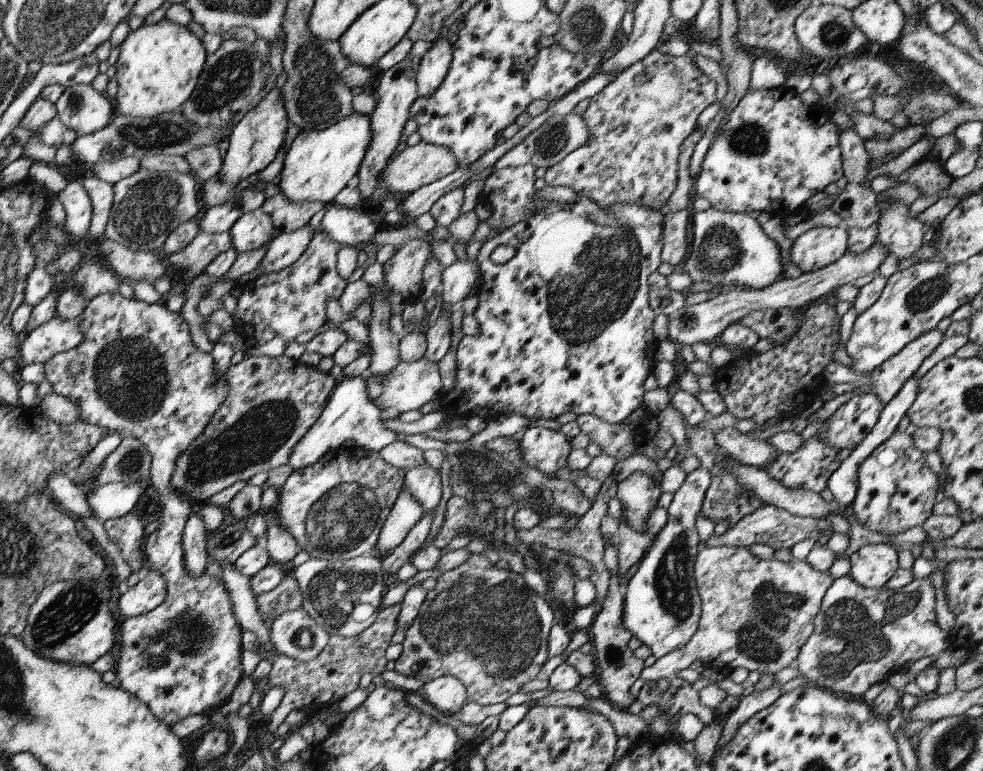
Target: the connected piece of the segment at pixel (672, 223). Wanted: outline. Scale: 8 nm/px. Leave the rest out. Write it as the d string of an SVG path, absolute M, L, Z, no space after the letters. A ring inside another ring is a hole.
M691 208L665 212L663 216L663 248L661 264L677 266L687 254L687 226L691 224Z

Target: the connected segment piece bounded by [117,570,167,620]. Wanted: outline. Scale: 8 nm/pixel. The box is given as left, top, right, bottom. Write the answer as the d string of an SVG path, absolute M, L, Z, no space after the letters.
M149 570L145 580L139 580L123 596L117 596L117 610L121 618L135 618L155 610L167 596L167 586L159 572Z

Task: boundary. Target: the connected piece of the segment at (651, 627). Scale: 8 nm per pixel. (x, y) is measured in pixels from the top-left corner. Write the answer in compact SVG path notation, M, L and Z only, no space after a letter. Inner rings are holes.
M701 466L685 476L685 482L673 494L673 500L667 508L665 528L657 532L651 548L641 558L635 574L629 578L623 590L623 628L633 638L637 638L641 646L647 646L655 660L677 648L683 648L699 626L701 600L693 578L693 566L701 548L695 530L695 516L701 512L709 484L711 474Z

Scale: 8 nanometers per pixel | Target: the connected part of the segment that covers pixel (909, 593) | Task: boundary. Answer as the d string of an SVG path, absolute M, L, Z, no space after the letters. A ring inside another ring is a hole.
M849 576L837 578L831 588L827 588L819 612L813 618L813 632L805 640L803 648L799 648L797 656L797 672L805 680L809 680L811 686L827 692L841 692L843 696L849 694L849 698L863 698L865 692L873 684L887 682L893 674L899 674L907 662L917 662L921 658L943 654L949 648L949 634L945 634L937 626L935 616L935 590L931 586L931 580L913 580L911 584L889 590L885 586L877 590L863 590L859 588Z

